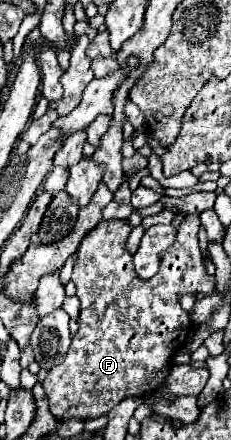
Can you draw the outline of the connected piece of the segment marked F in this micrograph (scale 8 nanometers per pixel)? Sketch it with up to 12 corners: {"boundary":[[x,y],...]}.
{"boundary":[[187,216],[151,280],[127,220],[79,244],[79,332],[43,386],[55,418],[158,390],[215,290]]}

